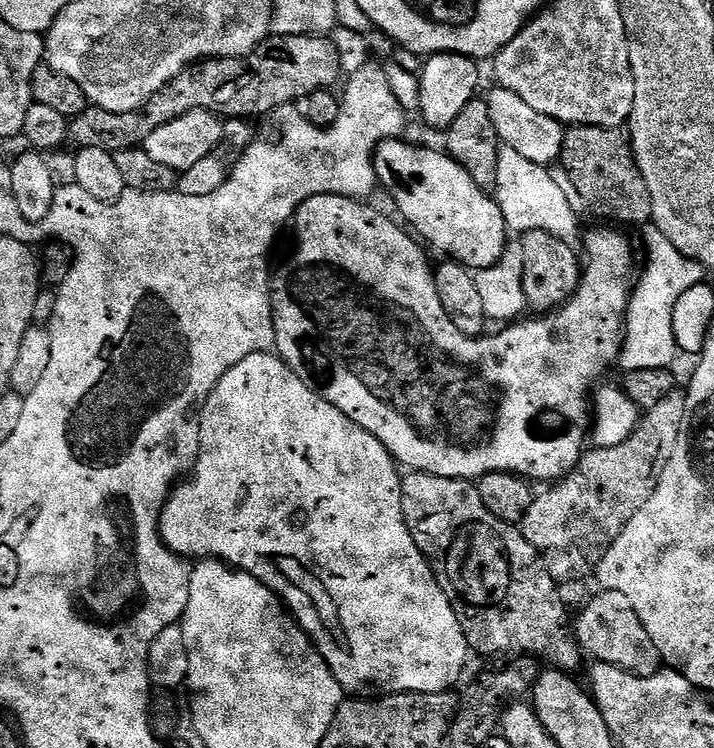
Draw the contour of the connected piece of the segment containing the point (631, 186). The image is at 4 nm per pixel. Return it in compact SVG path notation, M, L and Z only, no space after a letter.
M585 124L569 127L564 133L559 163L568 171L571 191L576 191L588 203L589 210L604 219L601 221L641 226L651 221L650 190L640 176L636 155L632 153L632 137L623 127L599 128Z

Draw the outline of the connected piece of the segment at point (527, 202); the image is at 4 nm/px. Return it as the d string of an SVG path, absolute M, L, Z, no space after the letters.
M501 147L498 158L498 182L494 189L494 199L502 210L502 218L513 233L523 234L542 230L554 234L554 238L576 242L581 239L582 227L572 204L568 201L569 193L565 185L551 176L545 165L535 164L522 158L515 150Z

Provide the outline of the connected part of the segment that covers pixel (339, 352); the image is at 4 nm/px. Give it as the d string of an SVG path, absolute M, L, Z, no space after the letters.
M339 194L315 196L297 210L294 228L295 224L296 249L280 269L275 269L272 278L275 351L284 364L290 366L290 370L294 370L294 374L298 374L298 378L302 378L302 382L306 382L310 390L314 390L314 394L326 398L330 406L342 410L346 418L362 426L362 430L374 434L374 438L378 438L378 442L386 446L386 450L397 465L413 472L429 472L442 478L458 478L473 482L479 481L481 476L491 472L510 472L514 476L523 476L532 482L537 482L536 480L555 482L567 476L576 467L576 463L586 451L584 440L586 444L586 437L590 432L590 393L601 379L599 376L611 364L615 365L619 361L621 349L624 347L625 316L630 303L628 279L632 276L632 248L622 233L615 232L620 230L612 226L600 226L604 228L592 228L589 232L587 229L583 233L582 245L584 244L585 250L588 251L586 271L580 281L580 287L556 311L532 318L536 320L517 319L501 327L499 329L501 332L497 336L491 334L467 336L462 334L462 330L458 330L458 326L454 326L454 322L450 322L450 318L446 318L446 310L442 310L442 302L438 298L433 265L428 265L428 256L419 248L421 245L399 223L396 225L390 217L383 216L376 208L371 208L368 202Z

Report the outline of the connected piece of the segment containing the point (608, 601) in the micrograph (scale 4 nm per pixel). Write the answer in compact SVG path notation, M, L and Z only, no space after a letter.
M597 591L597 596L585 606L580 612L580 617L574 620L574 635L583 651L593 657L593 661L601 664L609 664L615 668L621 668L624 672L631 672L634 676L652 676L655 672L661 671L662 661L658 646L646 634L646 626L642 626L642 618L634 614L634 606L630 606L626 594L621 592Z

